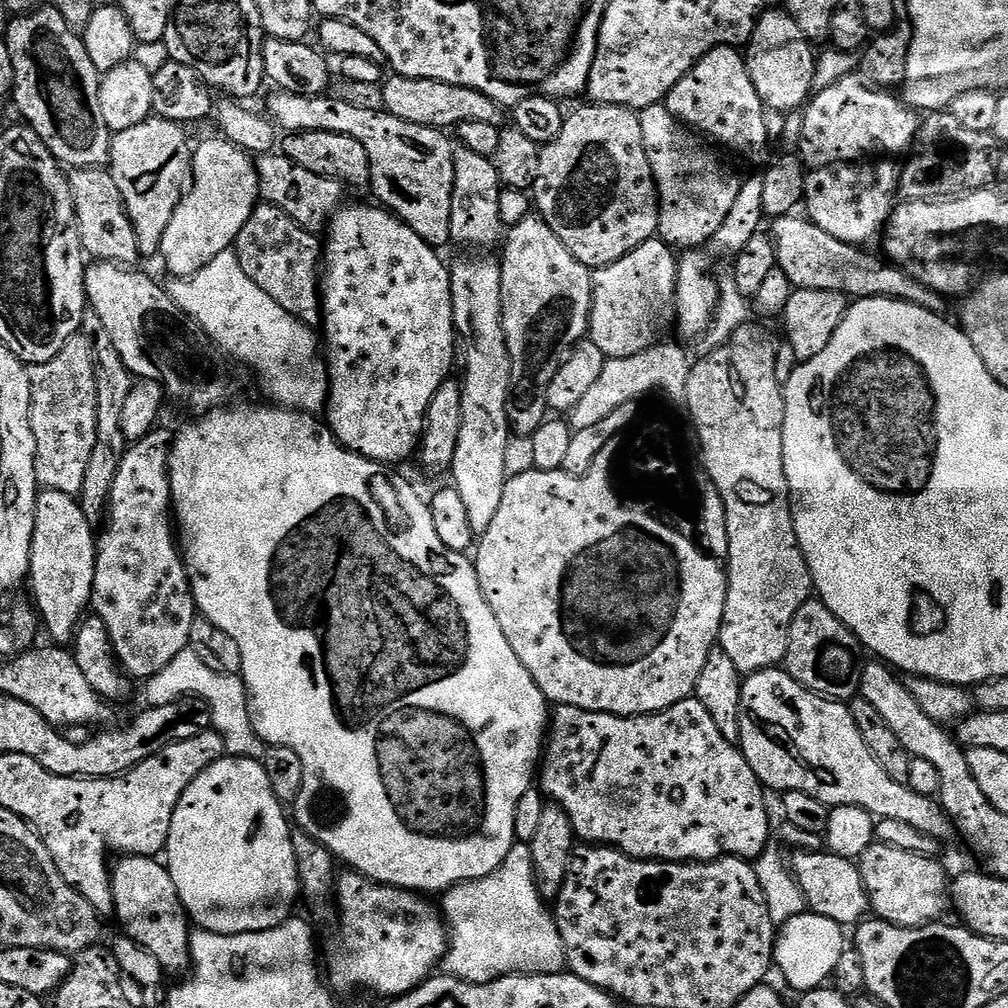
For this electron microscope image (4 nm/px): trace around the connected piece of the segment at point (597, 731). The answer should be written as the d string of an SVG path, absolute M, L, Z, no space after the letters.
M689 698L670 706L661 712L651 712L649 716L611 716L605 712L582 710L578 706L559 705L551 713L546 728L546 743L542 749L542 763L538 768L538 784L545 797L551 803L560 805L572 823L577 841L588 846L607 846L625 852L636 860L658 860L682 864L685 862L707 862L719 860L722 856L741 856L749 862L764 853L769 847L768 840L768 804L764 801L766 789L760 779L750 770L743 752L733 741L722 738L722 730L714 726L714 718L702 702Z

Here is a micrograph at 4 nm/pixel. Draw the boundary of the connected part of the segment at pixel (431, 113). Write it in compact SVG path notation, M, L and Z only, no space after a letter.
M392 74L383 81L382 87L383 111L389 112L394 118L402 118L402 122L414 122L414 126L455 130L462 122L486 122L500 128L505 123L503 120L506 120L506 112L501 105L493 102L486 94L466 86L450 86L430 78L406 78Z

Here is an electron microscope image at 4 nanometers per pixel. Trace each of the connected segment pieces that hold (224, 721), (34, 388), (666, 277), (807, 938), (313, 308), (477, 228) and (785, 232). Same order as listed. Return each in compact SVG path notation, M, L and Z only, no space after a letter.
M189 647L182 650L182 654L178 654L178 658L170 662L170 666L158 670L158 674L154 674L154 678L150 678L143 688L149 708L170 706L170 702L185 698L206 701L212 708L212 728L218 734L222 734L224 739L225 753L230 756L263 761L266 745L254 730L254 722L250 718L248 709L248 691L239 675L231 676L222 674L218 670L210 670L210 666L206 666L206 662L202 662L202 658L198 658L198 654L194 654Z
M77 334L50 358L50 362L27 365L30 378L30 426L36 443L36 482L41 489L53 488L62 494L79 497L86 479L86 466L94 454L98 434L98 394L94 374L94 346L90 338Z
M647 240L618 262L595 269L588 338L607 359L630 358L653 347L662 320L671 313L676 295L677 255L663 240Z
M805 910L801 916L790 918L785 924L779 925L774 964L777 969L780 967L785 982L796 991L796 994L812 992L831 981L834 965L846 951L844 932L841 924L830 918L822 918L811 910Z
M260 202L250 214L246 226L242 226L234 245L234 251L238 262L242 262L242 270L246 270L246 278L250 278L254 286L266 290L266 294L270 294L270 298L274 298L274 302L278 302L278 306L286 310L286 314L298 318L303 324L309 326L321 323L322 240L317 233L308 232L302 226L298 226L298 222L294 222L294 218L286 214L286 210L278 210L278 206Z
M457 147L454 151L454 198L450 206L451 243L473 244L474 247L488 250L491 244L499 245L506 226L498 214L498 198L502 191L500 175L495 163L474 150Z
M793 214L775 217L771 224L770 235L776 247L779 275L784 275L793 284L793 289L802 292L837 292L856 300L905 300L937 314L945 311L943 308L946 300L939 292L922 286L922 282L910 278L910 274L906 274L887 259L879 255L871 256L863 247L842 242L834 238L834 234L826 234L826 230L822 230L822 226L818 226L813 220Z

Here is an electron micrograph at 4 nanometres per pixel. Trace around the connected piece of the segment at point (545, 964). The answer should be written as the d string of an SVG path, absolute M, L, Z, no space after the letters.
M519 842L513 844L510 854L506 854L502 866L498 866L494 874L486 874L486 878L467 880L465 884L456 884L443 893L442 900L442 915L450 941L448 953L442 961L443 971L447 975L457 976L471 984L485 984L503 976L558 972L565 967L562 934L558 934L555 915L536 889L532 849L529 845Z

